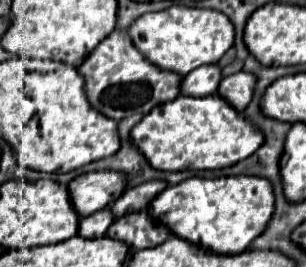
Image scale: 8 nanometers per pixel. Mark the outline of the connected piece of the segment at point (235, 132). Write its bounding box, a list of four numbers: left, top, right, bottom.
[130,94,264,172]

